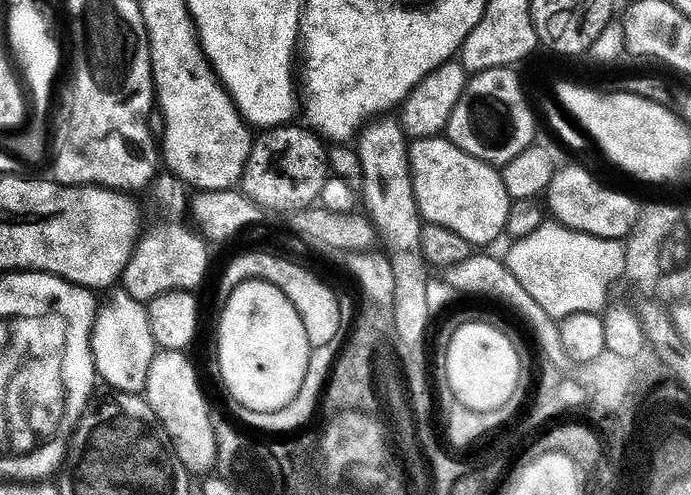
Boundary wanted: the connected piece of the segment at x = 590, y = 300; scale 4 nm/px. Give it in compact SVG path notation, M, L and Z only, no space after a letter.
M555 222L541 224L538 230L534 230L534 234L515 241L511 246L513 248L506 257L508 268L538 305L559 322L574 314L603 313L610 304L608 291L612 288L612 282L621 279L627 270L627 250L621 241L599 240L596 236L585 232L574 232L563 224Z

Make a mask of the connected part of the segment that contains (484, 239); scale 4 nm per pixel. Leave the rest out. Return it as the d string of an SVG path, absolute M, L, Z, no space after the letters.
M447 138L412 140L410 159L414 194L427 223L454 230L474 246L492 244L505 235L514 201L508 195L503 175L493 165L483 164Z

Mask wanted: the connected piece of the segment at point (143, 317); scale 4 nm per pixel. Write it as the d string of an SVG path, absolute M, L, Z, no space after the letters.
M120 290L112 304L99 309L96 329L92 331L92 356L96 360L96 375L120 394L140 394L148 387L150 366L156 360L158 345L150 330L150 318L145 305Z

